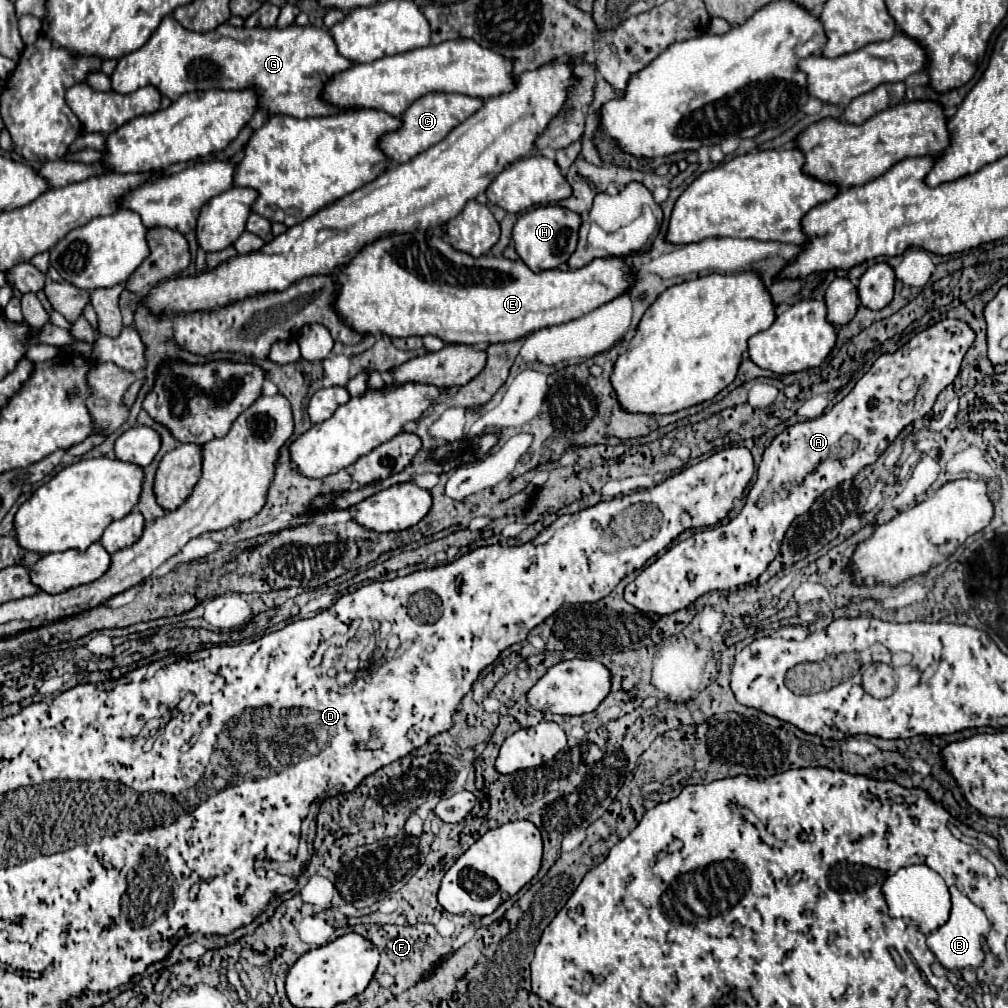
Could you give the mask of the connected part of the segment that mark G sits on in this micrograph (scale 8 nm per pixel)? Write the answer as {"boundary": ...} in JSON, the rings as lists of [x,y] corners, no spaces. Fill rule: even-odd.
{"boundary":[[[165,16],[165,18],[161,20],[159,28],[153,32],[153,36],[151,36],[139,50],[135,50],[135,52],[125,54],[125,56],[119,58],[117,68],[113,70],[113,74],[111,74],[109,78],[111,78],[111,86],[113,86],[113,90],[119,92],[119,94],[131,94],[131,92],[135,92],[135,90],[139,90],[139,88],[151,84],[151,86],[155,86],[163,96],[167,96],[167,98],[171,98],[171,100],[177,100],[177,98],[181,98],[183,94],[187,94],[187,92],[195,92],[195,90],[197,90],[197,92],[205,92],[205,90],[247,90],[247,88],[253,88],[253,90],[257,92],[257,110],[265,110],[269,116],[307,118],[307,116],[333,116],[333,114],[341,114],[341,112],[345,112],[345,108],[339,108],[339,106],[335,106],[335,104],[323,100],[323,88],[325,88],[325,84],[327,84],[335,74],[339,74],[339,72],[343,72],[343,70],[349,70],[349,68],[353,68],[353,66],[355,66],[355,64],[353,64],[351,60],[347,60],[345,56],[341,56],[341,54],[337,52],[337,46],[335,46],[335,42],[333,42],[333,38],[331,38],[331,34],[329,34],[327,28],[315,28],[315,26],[287,26],[287,28],[233,28],[231,24],[221,24],[221,26],[217,26],[217,28],[211,30],[211,32],[197,34],[197,32],[189,32],[189,30],[185,30],[175,18]]]}

